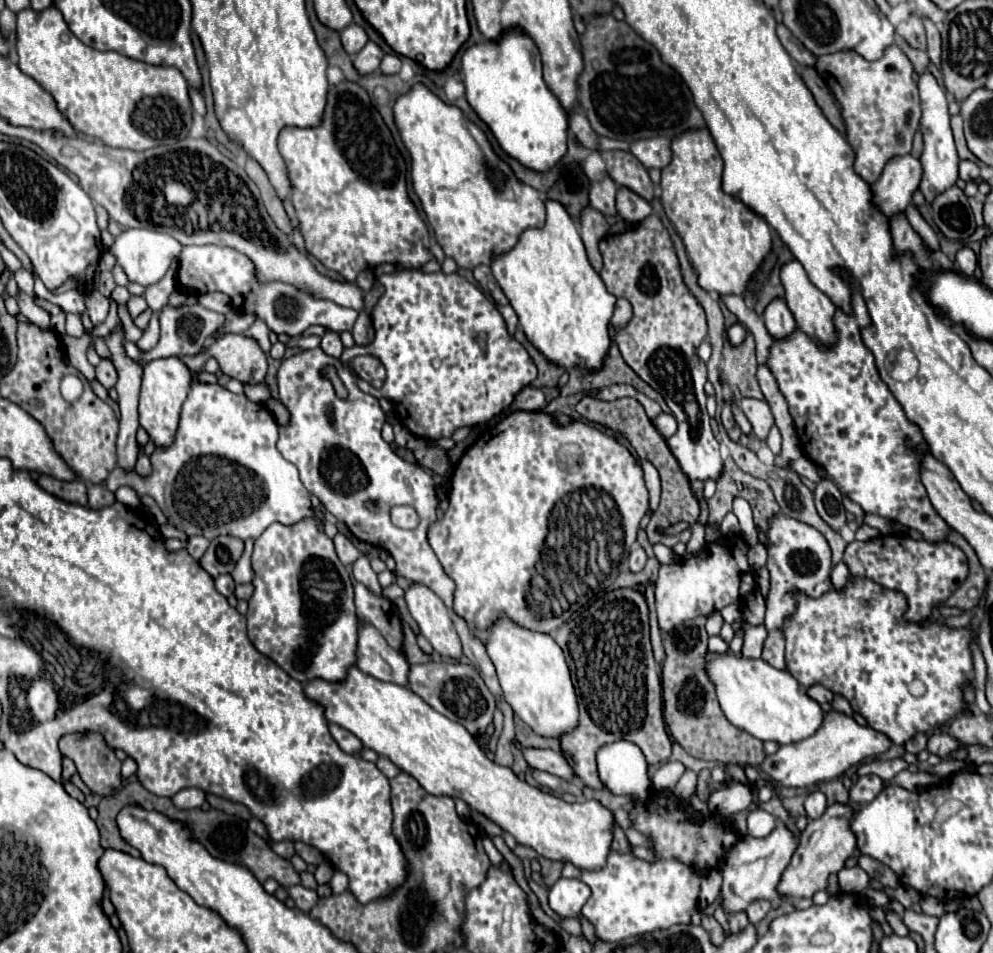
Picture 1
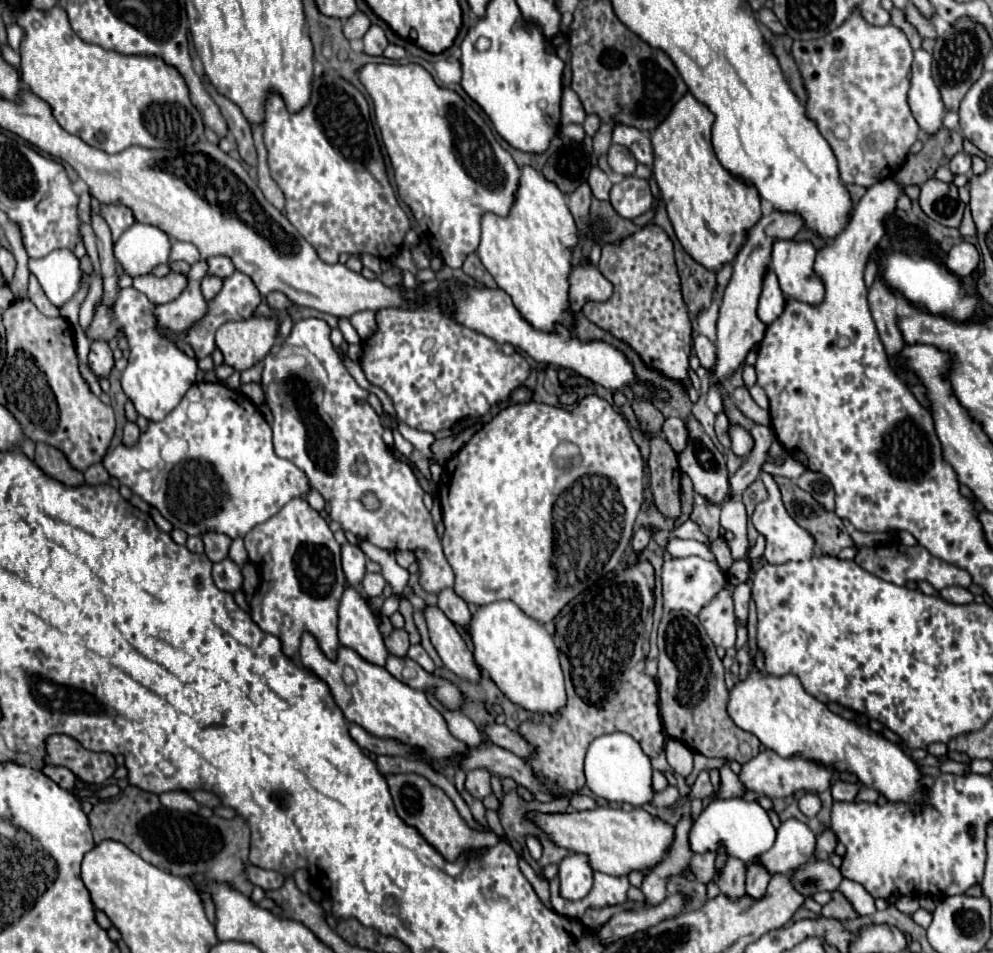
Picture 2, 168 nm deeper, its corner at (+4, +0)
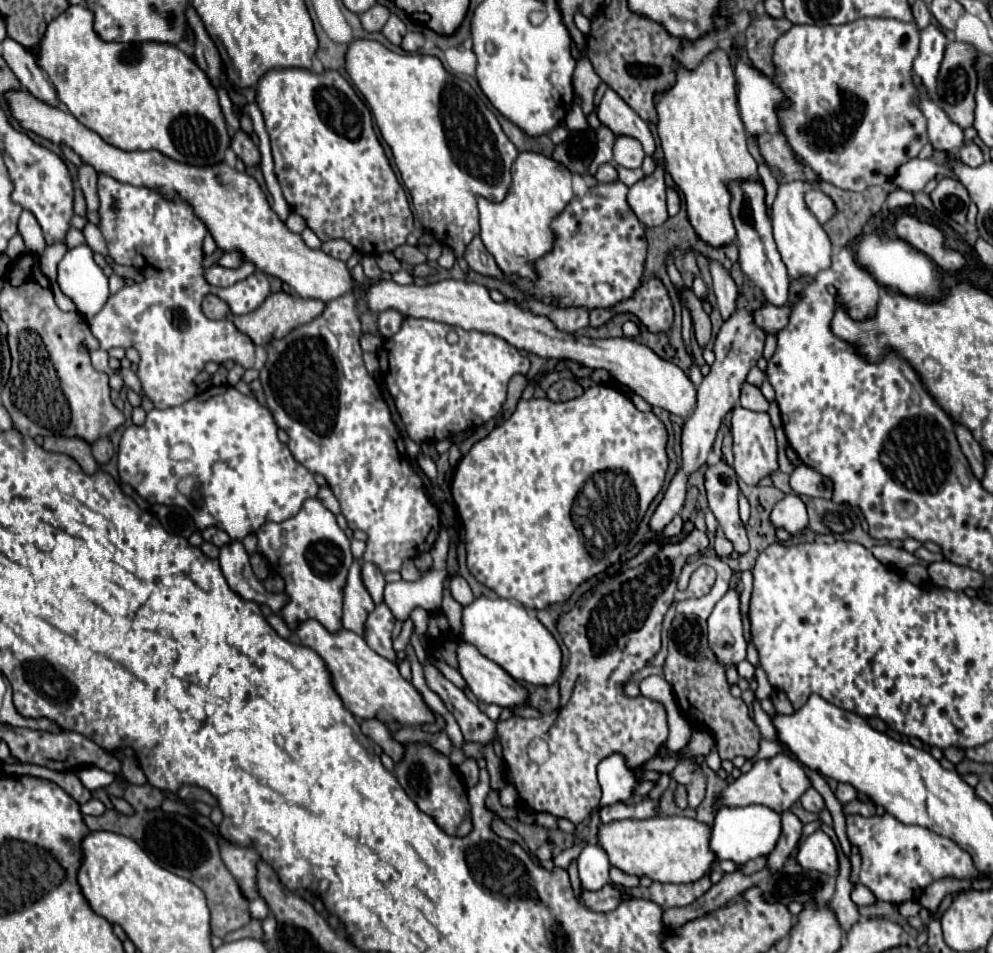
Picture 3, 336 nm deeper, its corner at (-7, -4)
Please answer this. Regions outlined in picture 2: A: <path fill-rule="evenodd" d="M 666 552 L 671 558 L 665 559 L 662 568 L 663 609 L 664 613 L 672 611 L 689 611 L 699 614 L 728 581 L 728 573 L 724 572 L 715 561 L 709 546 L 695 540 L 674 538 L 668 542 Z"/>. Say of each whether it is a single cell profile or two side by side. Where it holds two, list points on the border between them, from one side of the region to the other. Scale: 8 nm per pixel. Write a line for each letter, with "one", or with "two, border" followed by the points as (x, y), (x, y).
A: two, border (671, 557), (696, 554), (714, 561)

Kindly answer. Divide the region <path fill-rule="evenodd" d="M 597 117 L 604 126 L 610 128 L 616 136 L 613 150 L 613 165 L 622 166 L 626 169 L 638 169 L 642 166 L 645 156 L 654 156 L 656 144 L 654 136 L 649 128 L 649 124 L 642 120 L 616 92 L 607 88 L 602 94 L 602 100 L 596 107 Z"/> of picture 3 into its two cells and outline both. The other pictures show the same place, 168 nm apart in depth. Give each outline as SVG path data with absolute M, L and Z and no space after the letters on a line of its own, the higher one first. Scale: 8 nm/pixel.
M607 88L602 100L596 107L597 117L604 126L618 136L627 136L638 140L645 156L654 156L656 144L649 124L642 120L616 92Z
M627 136L616 137L613 150L613 165L626 169L638 169L645 157L644 149L638 140Z

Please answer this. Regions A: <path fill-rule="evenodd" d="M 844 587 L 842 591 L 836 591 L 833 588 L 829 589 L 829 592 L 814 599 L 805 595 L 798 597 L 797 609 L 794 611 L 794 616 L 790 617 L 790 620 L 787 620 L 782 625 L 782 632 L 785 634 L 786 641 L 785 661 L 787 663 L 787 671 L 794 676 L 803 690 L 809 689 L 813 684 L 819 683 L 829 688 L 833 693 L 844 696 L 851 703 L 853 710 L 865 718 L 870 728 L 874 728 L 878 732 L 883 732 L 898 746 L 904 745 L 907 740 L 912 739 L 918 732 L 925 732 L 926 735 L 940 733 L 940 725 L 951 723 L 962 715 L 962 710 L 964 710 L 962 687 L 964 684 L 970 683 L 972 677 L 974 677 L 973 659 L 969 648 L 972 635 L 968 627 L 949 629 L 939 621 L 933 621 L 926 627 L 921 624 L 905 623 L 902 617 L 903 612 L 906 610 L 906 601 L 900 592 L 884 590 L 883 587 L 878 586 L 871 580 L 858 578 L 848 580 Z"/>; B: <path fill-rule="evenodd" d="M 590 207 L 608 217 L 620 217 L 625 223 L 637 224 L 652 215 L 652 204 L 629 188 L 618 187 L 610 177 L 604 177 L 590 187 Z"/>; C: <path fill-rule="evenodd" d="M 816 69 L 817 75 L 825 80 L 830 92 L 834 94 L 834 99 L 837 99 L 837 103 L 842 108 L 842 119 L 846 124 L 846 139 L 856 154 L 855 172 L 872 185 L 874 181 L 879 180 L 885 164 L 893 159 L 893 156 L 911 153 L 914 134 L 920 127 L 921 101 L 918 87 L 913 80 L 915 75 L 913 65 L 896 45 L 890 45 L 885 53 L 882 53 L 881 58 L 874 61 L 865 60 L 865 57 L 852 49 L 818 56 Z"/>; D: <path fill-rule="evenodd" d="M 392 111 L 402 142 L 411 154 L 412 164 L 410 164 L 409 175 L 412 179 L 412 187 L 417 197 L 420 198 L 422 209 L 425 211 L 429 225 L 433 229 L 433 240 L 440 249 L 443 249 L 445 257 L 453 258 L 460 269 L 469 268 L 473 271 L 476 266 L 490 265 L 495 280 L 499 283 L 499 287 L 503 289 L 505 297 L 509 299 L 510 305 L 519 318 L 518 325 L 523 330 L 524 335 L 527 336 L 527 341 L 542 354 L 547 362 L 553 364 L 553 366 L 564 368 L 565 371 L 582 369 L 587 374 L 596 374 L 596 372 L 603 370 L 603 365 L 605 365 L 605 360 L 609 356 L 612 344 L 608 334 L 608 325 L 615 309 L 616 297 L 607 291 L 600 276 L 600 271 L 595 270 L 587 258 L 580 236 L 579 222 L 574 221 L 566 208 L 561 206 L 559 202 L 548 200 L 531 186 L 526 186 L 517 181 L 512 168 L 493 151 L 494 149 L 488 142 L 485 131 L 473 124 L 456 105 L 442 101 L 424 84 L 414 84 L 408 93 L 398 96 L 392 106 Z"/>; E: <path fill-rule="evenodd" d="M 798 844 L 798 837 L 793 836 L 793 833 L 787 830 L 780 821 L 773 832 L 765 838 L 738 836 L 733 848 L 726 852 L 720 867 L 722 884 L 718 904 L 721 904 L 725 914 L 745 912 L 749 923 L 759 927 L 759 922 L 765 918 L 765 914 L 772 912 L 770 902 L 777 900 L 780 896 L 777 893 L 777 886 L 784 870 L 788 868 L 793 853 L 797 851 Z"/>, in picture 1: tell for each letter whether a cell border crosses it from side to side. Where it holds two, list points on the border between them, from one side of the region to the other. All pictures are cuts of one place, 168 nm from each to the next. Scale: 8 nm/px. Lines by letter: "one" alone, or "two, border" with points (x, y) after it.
A: one
B: two, border (618, 187), (615, 194), (617, 215)
C: one
D: two, border (545, 198), (544, 224), (525, 229), (518, 236), (514, 246), (494, 257), (490, 265)
E: two, border (769, 902), (766, 899), (757, 899), (745, 911)

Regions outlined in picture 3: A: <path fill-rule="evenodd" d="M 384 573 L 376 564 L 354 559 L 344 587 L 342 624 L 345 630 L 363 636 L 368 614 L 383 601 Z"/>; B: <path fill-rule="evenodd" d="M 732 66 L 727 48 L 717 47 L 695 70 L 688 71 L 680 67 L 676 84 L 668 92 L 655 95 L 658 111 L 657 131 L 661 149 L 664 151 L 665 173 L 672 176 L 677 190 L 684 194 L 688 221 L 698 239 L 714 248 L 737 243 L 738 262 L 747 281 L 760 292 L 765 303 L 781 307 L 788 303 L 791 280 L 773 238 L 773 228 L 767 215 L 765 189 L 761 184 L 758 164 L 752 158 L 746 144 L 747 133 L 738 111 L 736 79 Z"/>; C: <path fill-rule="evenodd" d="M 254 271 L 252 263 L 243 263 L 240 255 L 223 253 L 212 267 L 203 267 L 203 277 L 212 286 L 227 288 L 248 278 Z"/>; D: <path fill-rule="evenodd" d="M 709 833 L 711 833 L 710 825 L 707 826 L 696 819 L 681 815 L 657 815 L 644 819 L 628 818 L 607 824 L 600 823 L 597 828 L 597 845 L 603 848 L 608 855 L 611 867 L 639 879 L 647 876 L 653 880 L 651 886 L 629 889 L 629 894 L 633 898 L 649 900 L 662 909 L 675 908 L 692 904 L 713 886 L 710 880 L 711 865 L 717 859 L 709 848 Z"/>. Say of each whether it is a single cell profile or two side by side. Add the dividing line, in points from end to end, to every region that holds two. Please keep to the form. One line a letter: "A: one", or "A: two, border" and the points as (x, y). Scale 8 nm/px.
A: two, border (361, 561), (361, 581), (376, 604)
B: two, border (760, 183), (750, 180), (733, 181), (728, 186), (731, 193), (730, 215), (737, 242)
C: two, border (242, 262), (236, 267), (230, 268), (212, 266)
D: two, border (710, 871), (689, 882), (653, 881)

